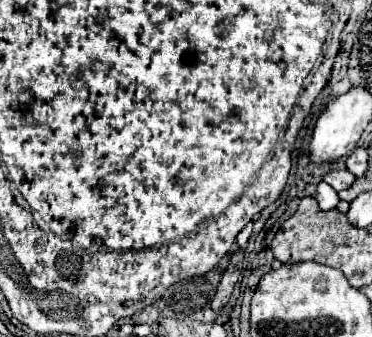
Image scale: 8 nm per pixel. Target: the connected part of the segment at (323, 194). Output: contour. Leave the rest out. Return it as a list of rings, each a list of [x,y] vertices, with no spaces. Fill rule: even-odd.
[[[320,182],[320,184],[318,184],[318,192],[316,192],[314,198],[318,200],[318,206],[320,206],[322,210],[332,210],[332,208],[336,208],[336,204],[340,202],[338,194],[336,194],[326,182]]]

